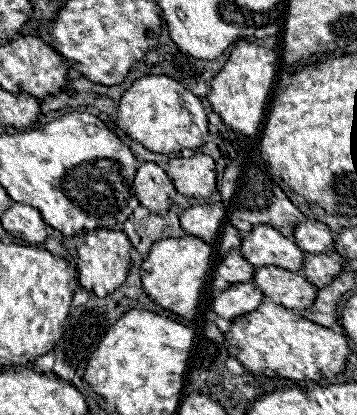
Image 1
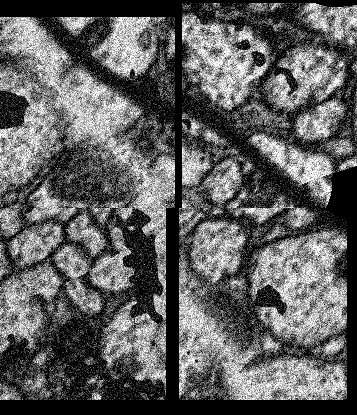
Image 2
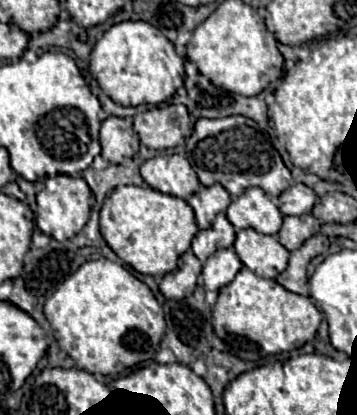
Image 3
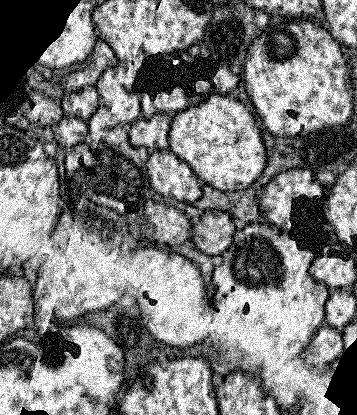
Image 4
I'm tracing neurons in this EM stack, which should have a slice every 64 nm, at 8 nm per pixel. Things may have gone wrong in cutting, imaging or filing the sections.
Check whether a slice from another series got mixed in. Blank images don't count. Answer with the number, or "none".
none

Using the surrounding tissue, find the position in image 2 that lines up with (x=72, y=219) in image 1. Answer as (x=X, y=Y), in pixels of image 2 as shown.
(x=257, y=209)

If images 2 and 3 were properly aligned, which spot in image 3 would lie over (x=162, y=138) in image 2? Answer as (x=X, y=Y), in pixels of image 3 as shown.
(x=182, y=92)

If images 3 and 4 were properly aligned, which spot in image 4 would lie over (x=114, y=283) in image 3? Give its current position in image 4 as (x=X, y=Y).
(x=276, y=108)

